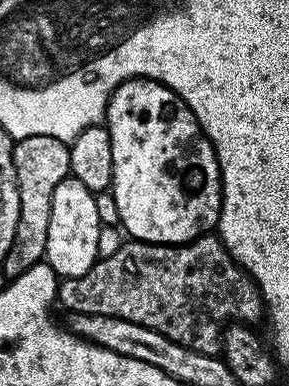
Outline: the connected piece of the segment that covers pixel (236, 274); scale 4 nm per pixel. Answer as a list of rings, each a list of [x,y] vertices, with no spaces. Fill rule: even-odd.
[[[203,235],[197,237],[195,241],[186,241],[183,245],[154,245],[151,241],[135,241],[133,239],[123,240],[119,250],[114,255],[107,257],[99,256],[98,262],[84,275],[79,277],[64,277],[58,283],[57,300],[63,305],[63,310],[72,313],[95,313],[96,315],[112,315],[120,319],[128,319],[128,323],[140,323],[140,327],[152,327],[152,331],[160,331],[164,339],[172,339],[172,343],[180,343],[180,347],[188,347],[192,351],[200,351],[209,357],[215,356],[223,348],[222,331],[231,323],[255,323],[263,320],[264,302],[262,292],[258,289],[258,284],[251,281],[247,275],[234,261],[234,257],[226,250],[226,245],[221,237],[217,235]]]

